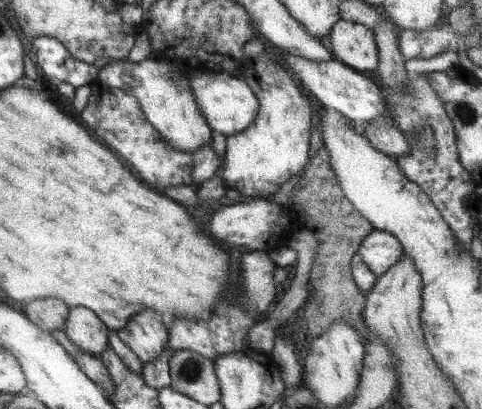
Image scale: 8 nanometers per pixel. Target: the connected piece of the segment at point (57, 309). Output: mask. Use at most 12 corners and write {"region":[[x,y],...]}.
{"region":[[62,299],[32,300],[22,311],[50,332],[63,329],[70,308]]}

